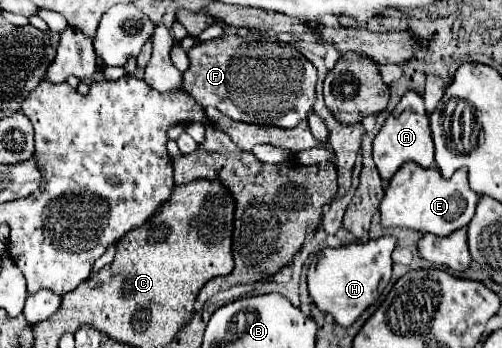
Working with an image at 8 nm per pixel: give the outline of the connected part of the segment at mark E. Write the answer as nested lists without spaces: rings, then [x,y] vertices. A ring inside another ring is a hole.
[[[407,161],[399,167],[399,171],[389,179],[385,187],[385,195],[381,199],[381,225],[383,227],[405,227],[415,229],[419,233],[433,233],[445,237],[455,229],[467,227],[479,195],[469,187],[467,169],[457,169],[453,179],[445,179],[437,167],[419,167],[413,161]]]

